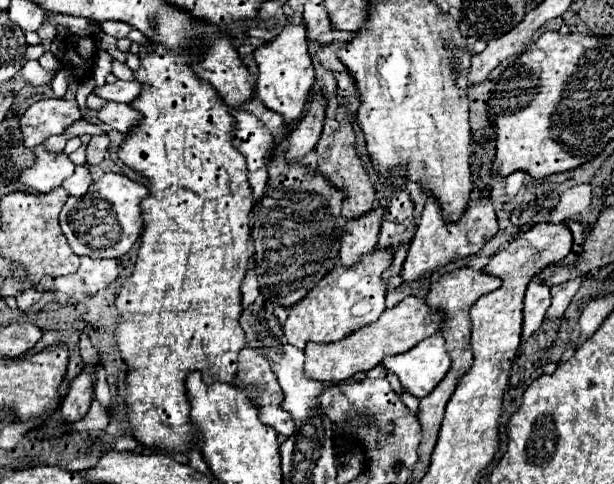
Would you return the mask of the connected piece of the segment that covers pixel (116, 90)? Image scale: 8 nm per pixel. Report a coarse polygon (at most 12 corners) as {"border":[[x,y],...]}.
{"border":[[137,80],[103,84],[93,94],[129,104],[139,96]]}

